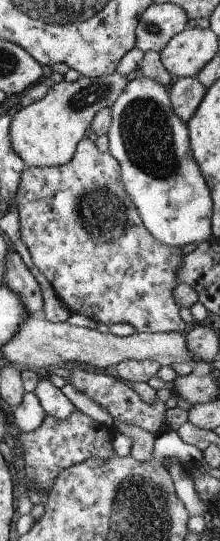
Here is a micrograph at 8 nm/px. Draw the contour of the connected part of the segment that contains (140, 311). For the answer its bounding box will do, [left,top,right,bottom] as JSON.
[16,135,190,333]

